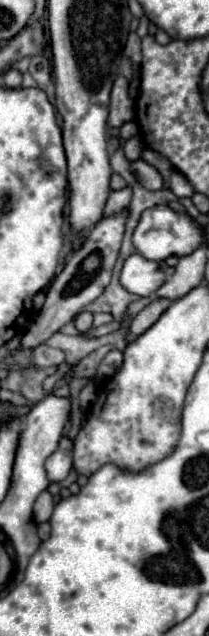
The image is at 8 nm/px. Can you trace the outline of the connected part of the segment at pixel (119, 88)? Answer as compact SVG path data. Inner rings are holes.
M118 76L112 86L110 94L110 116L108 126L120 128L124 122L134 120L134 102L128 96L128 80L124 76Z

